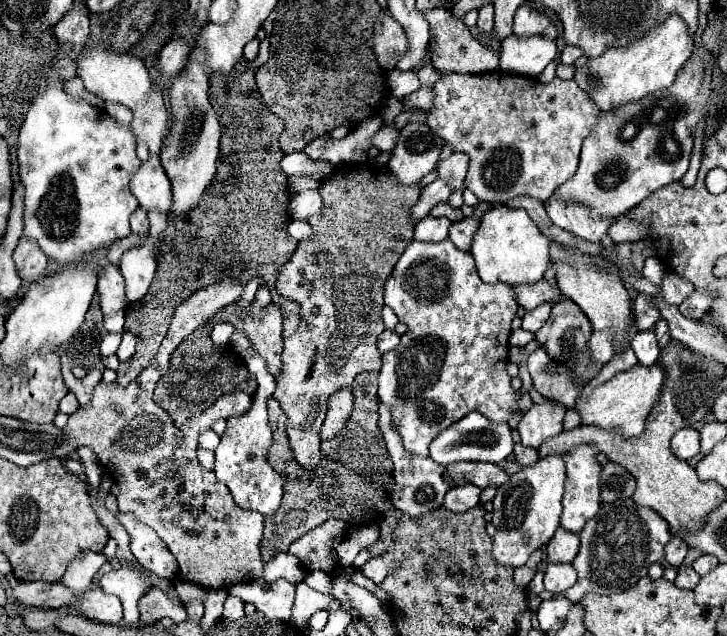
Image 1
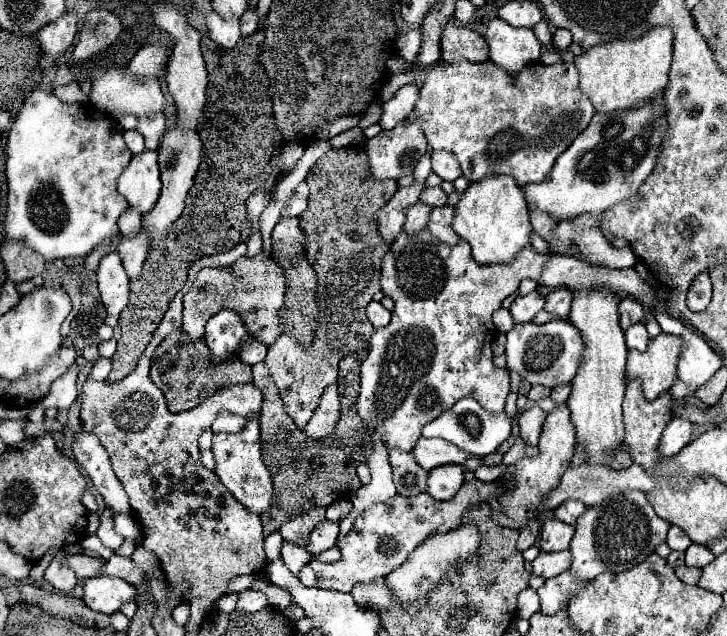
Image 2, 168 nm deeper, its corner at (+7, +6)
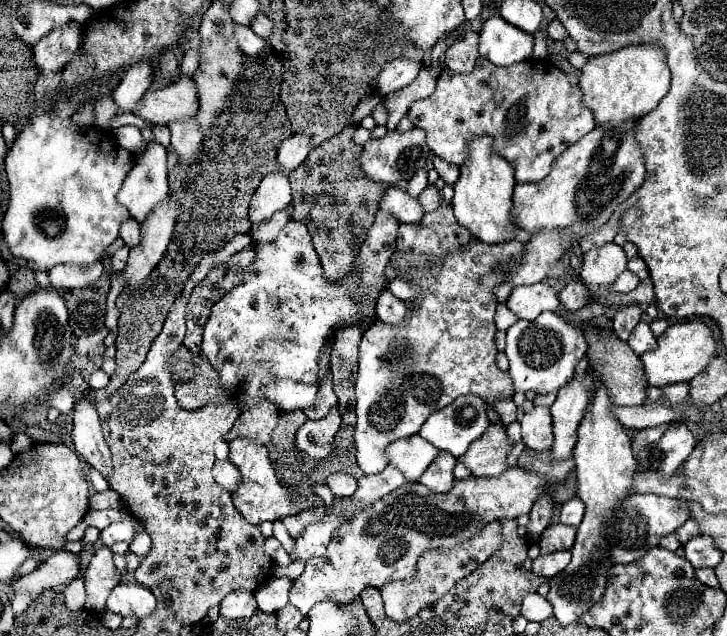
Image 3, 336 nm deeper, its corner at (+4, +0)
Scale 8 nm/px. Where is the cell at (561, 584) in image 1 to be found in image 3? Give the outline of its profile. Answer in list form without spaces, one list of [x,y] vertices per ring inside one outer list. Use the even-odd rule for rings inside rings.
[[[556,551],[548,555],[540,555],[532,561],[532,573],[540,577],[554,577],[570,563],[570,551]]]

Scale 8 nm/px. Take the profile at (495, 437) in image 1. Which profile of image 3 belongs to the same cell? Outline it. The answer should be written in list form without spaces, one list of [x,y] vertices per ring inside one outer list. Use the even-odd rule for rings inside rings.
[[[464,395],[452,401],[452,405],[446,405],[444,409],[440,409],[438,413],[432,413],[428,421],[422,425],[420,435],[426,441],[430,441],[436,449],[444,449],[454,457],[460,457],[462,453],[466,453],[470,443],[476,441],[486,431],[486,427],[488,427],[488,417],[486,417],[484,401],[478,395]]]

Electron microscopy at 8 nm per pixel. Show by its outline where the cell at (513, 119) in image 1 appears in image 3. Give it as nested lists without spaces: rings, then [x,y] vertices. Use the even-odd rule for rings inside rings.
[[[480,57],[472,73],[460,75],[460,73],[452,73],[450,69],[444,69],[436,81],[436,91],[426,99],[414,101],[408,111],[408,117],[412,119],[416,127],[426,131],[428,147],[438,157],[458,167],[466,159],[468,137],[482,135],[482,133],[494,135],[496,153],[506,157],[506,161],[514,165],[518,183],[536,183],[544,179],[550,173],[552,161],[570,143],[576,143],[576,139],[584,137],[596,127],[592,111],[582,105],[582,91],[576,85],[572,85],[570,75],[554,67],[550,59],[544,59],[544,61],[528,59],[528,61],[522,61],[520,65],[510,65],[508,69],[500,69],[492,65],[488,59]]]

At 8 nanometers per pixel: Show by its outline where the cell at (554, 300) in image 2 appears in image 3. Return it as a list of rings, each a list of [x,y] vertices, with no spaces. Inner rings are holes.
[[[580,279],[578,281],[570,281],[560,291],[560,301],[568,311],[578,311],[588,303],[588,287]]]

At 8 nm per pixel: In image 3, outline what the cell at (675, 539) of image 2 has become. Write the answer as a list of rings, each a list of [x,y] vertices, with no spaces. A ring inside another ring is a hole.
[[[688,519],[688,521],[686,521],[686,523],[684,523],[676,533],[678,533],[680,543],[684,545],[684,543],[686,543],[686,541],[690,541],[692,537],[696,537],[696,535],[700,533],[700,529],[698,529],[698,525],[696,525],[696,521],[694,521],[694,519]]]

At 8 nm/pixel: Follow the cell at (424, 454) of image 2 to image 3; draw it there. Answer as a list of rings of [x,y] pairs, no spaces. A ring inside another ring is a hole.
[[[412,435],[408,439],[392,441],[392,445],[388,445],[384,453],[388,457],[388,463],[400,469],[404,477],[408,477],[408,481],[418,481],[424,469],[434,461],[438,451],[420,435]]]

